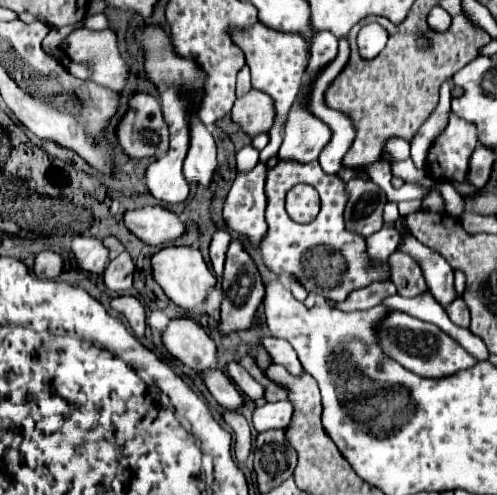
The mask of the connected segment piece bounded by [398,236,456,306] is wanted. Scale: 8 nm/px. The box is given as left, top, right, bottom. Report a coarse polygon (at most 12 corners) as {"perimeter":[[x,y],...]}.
{"perimeter":[[404,236],[398,248],[420,260],[432,296],[442,306],[456,298],[454,272],[438,252]]}

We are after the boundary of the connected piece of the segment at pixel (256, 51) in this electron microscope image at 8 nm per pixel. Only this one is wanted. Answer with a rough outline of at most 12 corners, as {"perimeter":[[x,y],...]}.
{"perimeter":[[262,22],[236,30],[252,88],[274,98],[276,122],[260,152],[284,138],[302,86],[308,40]]}

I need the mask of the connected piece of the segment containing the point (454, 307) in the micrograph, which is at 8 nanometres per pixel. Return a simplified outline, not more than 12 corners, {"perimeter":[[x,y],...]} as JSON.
{"perimeter":[[462,297],[445,311],[454,324],[469,328],[470,311]]}

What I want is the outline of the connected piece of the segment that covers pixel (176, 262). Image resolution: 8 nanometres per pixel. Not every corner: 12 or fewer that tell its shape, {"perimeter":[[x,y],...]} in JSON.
{"perimeter":[[200,250],[152,256],[154,280],[184,310],[202,306],[216,276]]}

